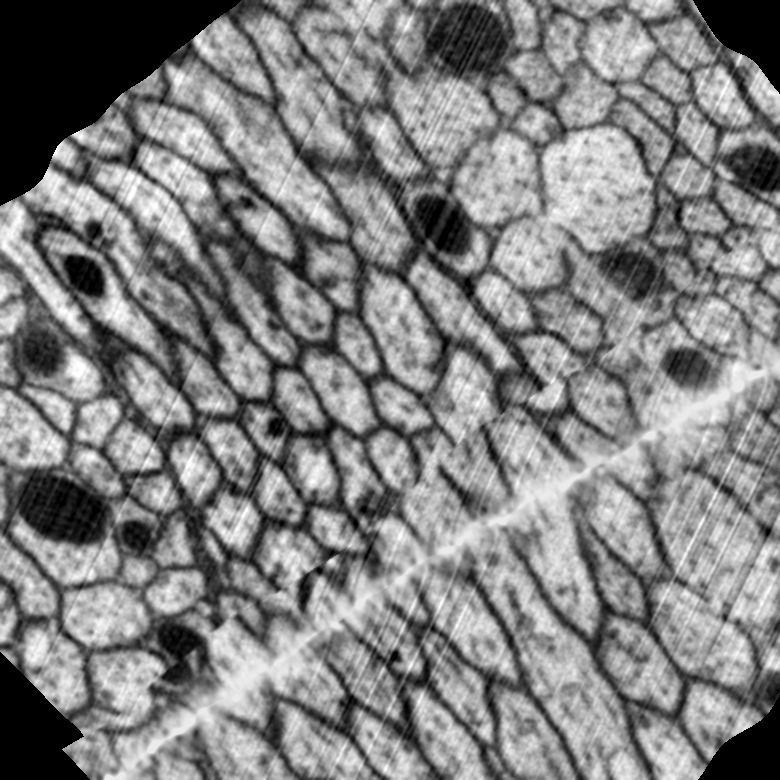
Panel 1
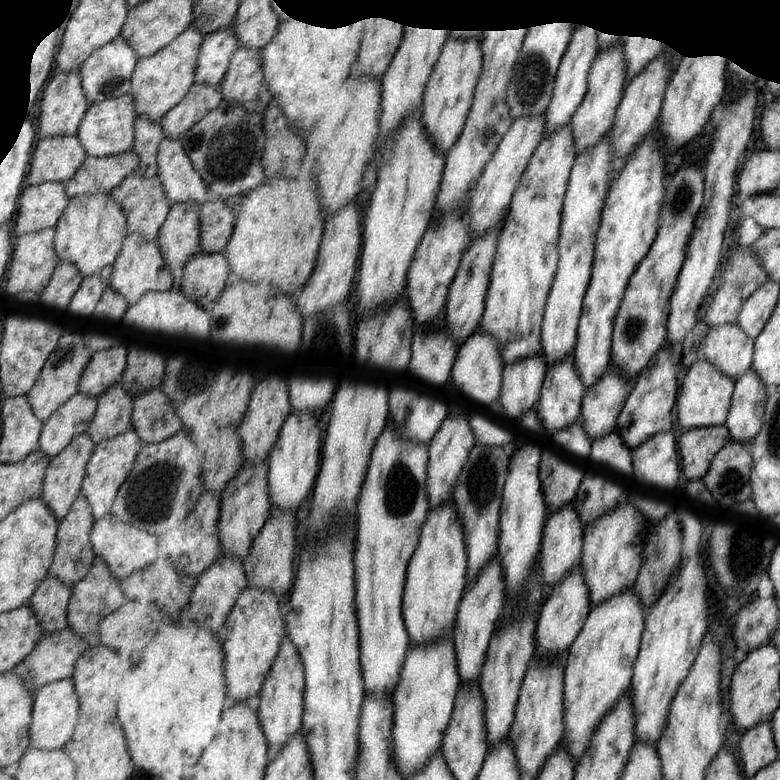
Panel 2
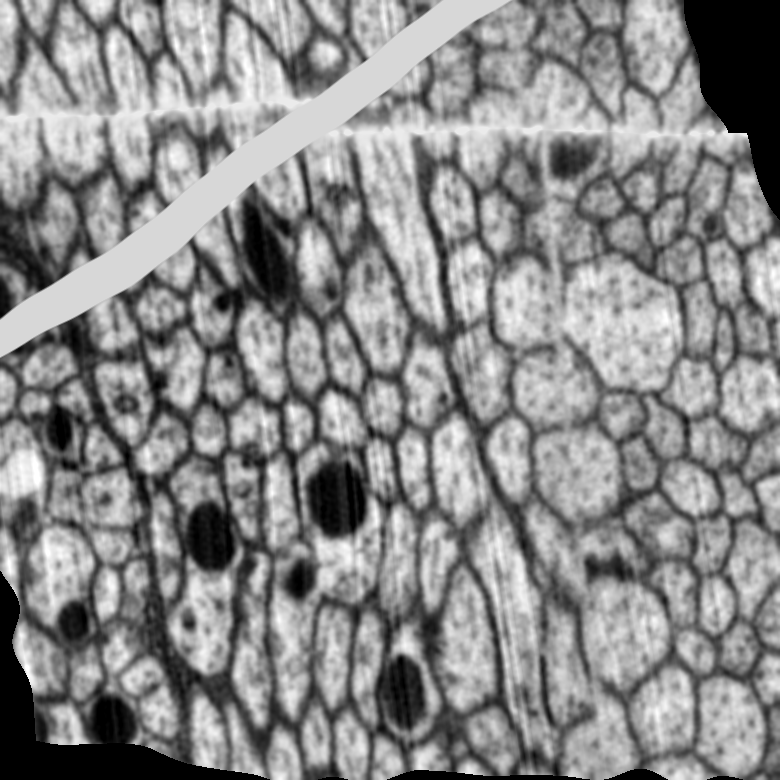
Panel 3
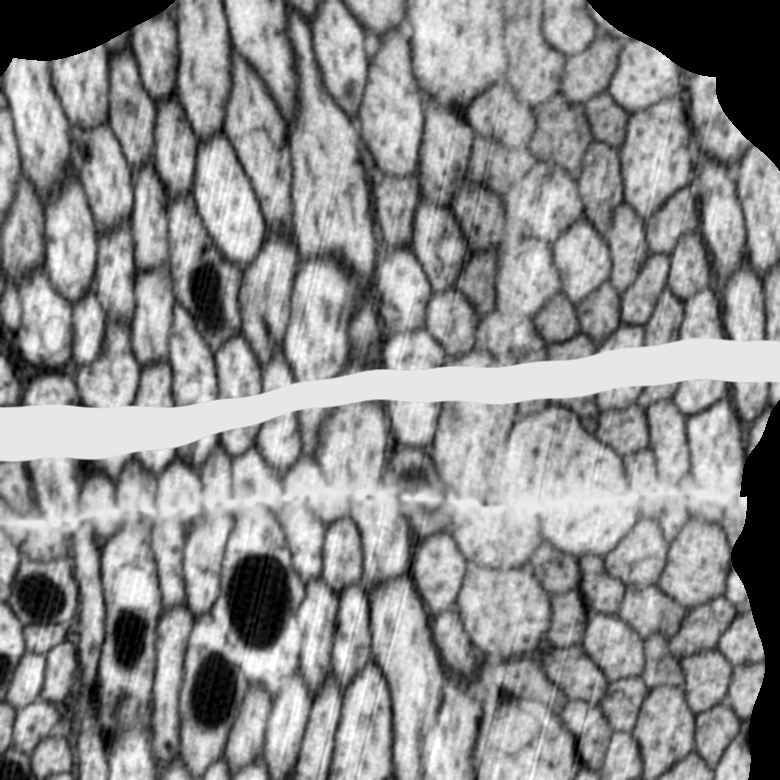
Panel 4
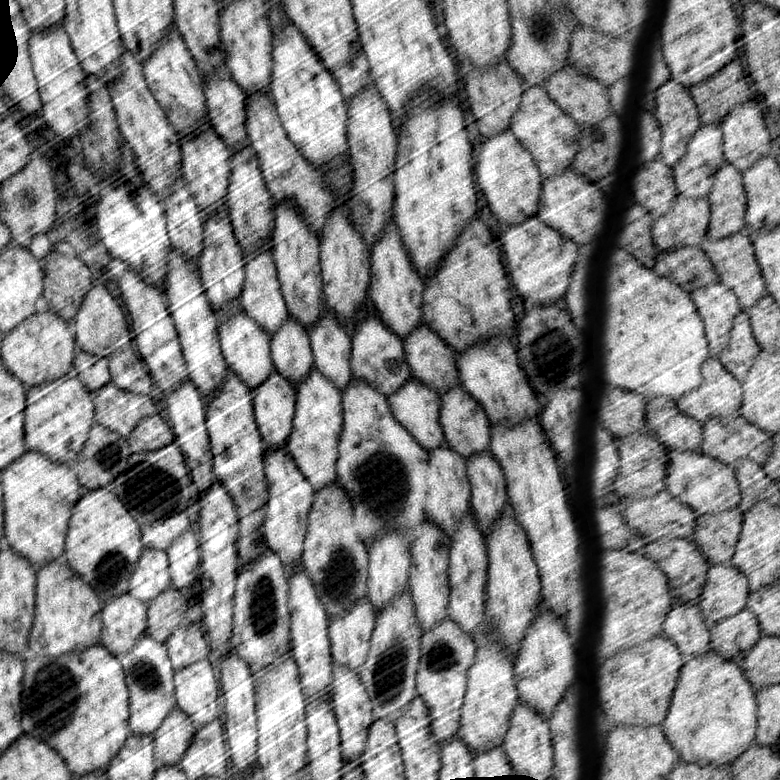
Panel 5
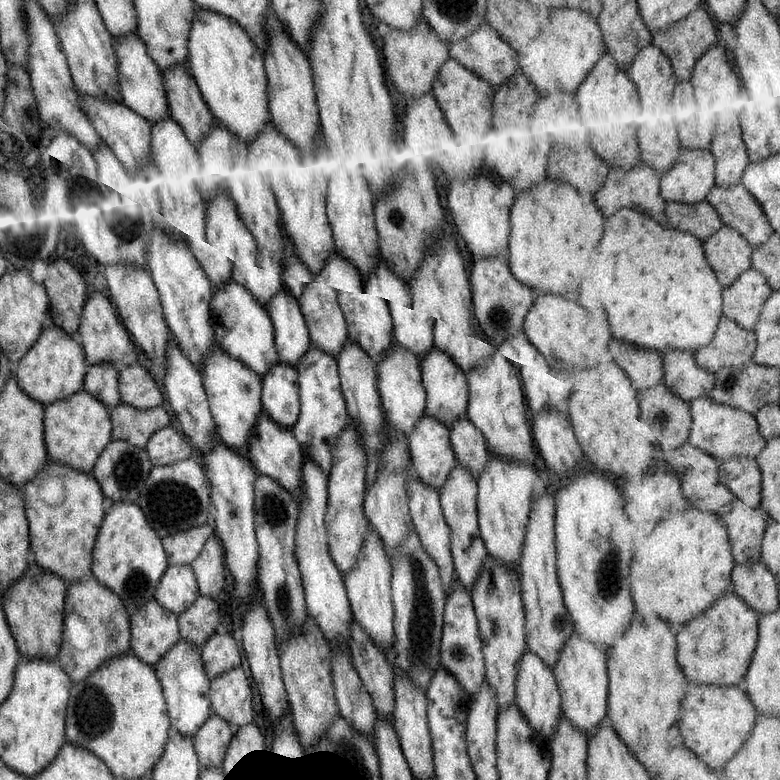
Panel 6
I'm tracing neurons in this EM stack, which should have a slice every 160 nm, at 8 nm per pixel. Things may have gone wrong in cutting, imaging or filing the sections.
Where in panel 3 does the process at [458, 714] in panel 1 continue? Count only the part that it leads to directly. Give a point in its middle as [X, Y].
[139, 14]

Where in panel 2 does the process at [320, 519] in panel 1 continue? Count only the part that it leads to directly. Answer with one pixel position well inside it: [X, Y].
[561, 546]

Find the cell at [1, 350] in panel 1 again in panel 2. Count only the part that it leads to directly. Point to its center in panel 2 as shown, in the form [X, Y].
[774, 250]

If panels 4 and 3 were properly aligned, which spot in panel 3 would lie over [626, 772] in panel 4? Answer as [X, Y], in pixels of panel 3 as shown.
[726, 599]

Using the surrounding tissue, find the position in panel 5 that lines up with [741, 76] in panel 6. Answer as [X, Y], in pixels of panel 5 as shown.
[766, 115]

